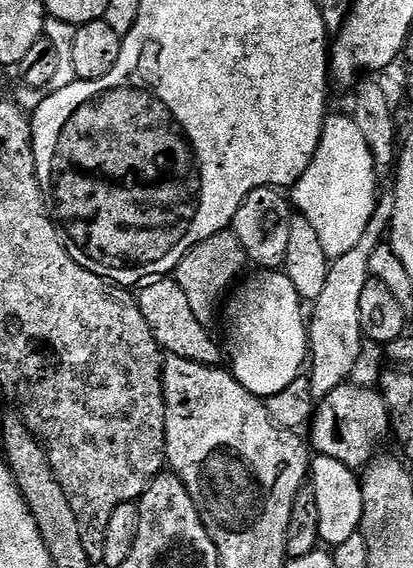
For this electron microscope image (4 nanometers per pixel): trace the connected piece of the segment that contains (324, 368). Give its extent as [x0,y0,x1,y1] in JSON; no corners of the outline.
[309,182,395,402]

